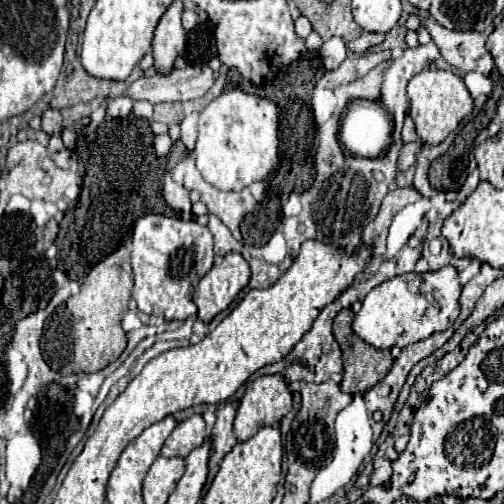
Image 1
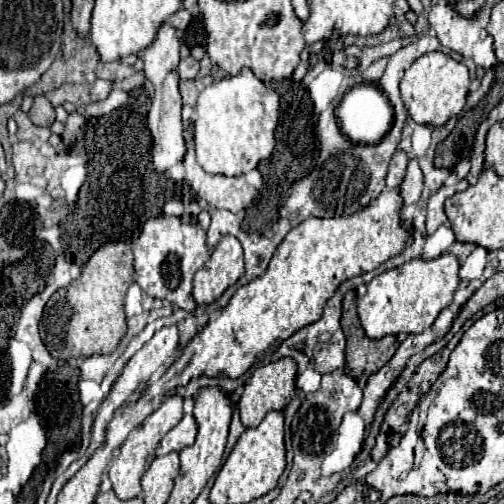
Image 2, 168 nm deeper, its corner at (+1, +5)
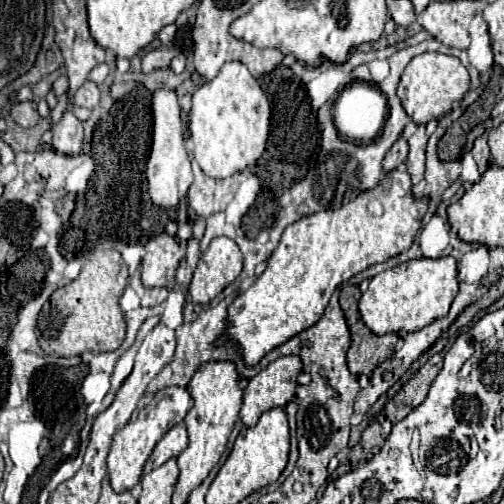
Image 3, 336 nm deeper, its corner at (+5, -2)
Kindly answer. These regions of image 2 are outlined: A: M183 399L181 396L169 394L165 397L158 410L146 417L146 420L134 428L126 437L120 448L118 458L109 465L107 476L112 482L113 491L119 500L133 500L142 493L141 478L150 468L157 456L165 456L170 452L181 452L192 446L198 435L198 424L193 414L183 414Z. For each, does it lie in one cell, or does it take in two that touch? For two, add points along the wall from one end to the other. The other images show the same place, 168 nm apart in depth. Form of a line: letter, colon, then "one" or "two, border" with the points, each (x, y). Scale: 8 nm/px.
A: two, border (183, 414), (159, 440), (155, 447), (157, 455)

